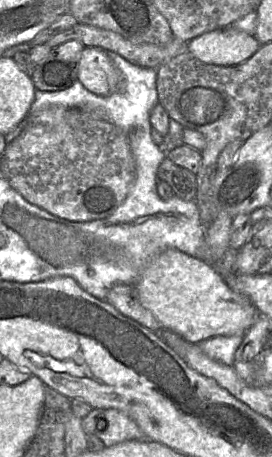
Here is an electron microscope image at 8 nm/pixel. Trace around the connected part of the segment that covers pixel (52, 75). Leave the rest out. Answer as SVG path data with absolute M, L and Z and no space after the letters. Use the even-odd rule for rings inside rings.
M73 40L51 49L32 72L31 79L36 90L51 92L70 87L77 80L84 48L83 44Z

